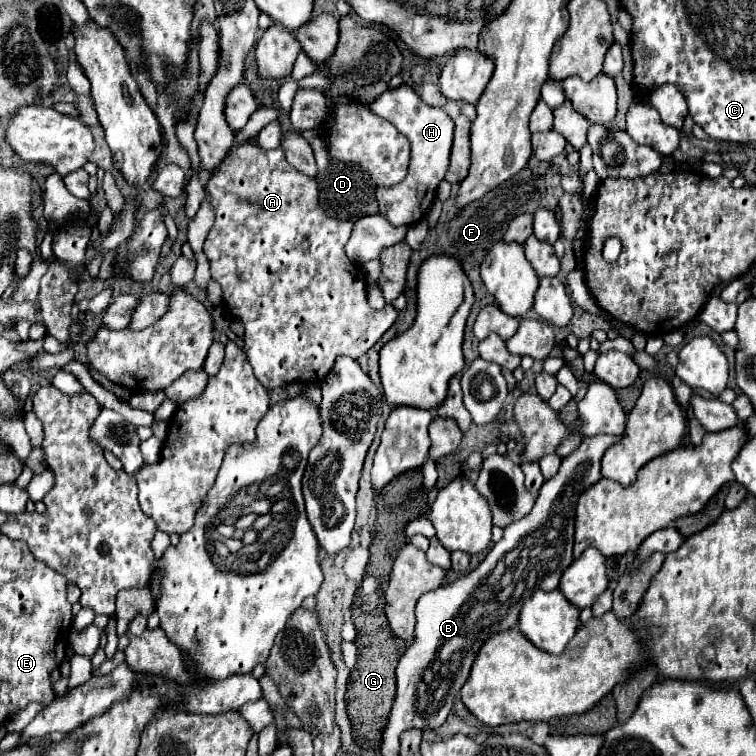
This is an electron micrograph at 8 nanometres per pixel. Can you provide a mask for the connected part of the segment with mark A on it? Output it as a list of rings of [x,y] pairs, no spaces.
[[[255,141],[235,145],[211,175],[207,191],[217,217],[203,251],[211,265],[211,277],[223,289],[225,305],[245,325],[243,349],[263,387],[275,389],[289,383],[311,383],[315,379],[319,383],[327,377],[327,371],[331,371],[339,355],[357,359],[395,323],[397,309],[393,305],[373,309],[367,303],[363,271],[355,267],[343,251],[353,221],[331,217],[323,211],[315,179],[295,171],[283,159],[281,147],[263,151]]]

